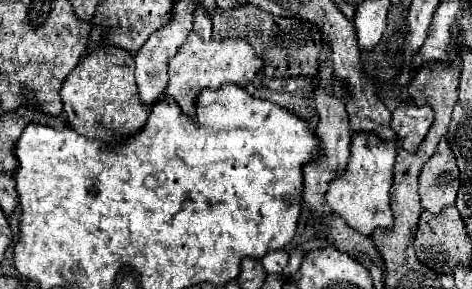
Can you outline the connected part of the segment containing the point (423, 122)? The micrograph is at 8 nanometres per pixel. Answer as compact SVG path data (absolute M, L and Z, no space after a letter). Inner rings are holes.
M399 105L393 111L391 129L397 133L401 147L409 153L415 153L419 143L425 139L429 127L433 123L433 109L429 105Z

